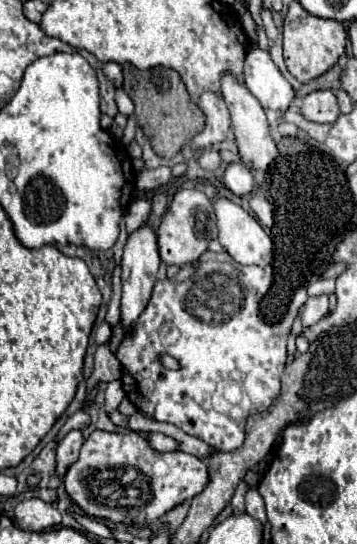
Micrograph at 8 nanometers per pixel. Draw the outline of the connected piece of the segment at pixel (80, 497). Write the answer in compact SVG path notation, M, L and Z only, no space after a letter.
M94 430L90 438L84 442L80 450L80 458L70 466L70 470L64 476L64 486L68 496L88 514L94 518L108 518L112 522L124 520L126 524L136 524L136 526L146 526L152 524L152 520L158 520L164 516L168 510L174 506L192 500L196 494L204 490L208 484L208 466L204 460L198 456L186 454L182 450L174 452L154 452L146 438L142 438L136 432L126 432L126 434L110 434L102 430Z

